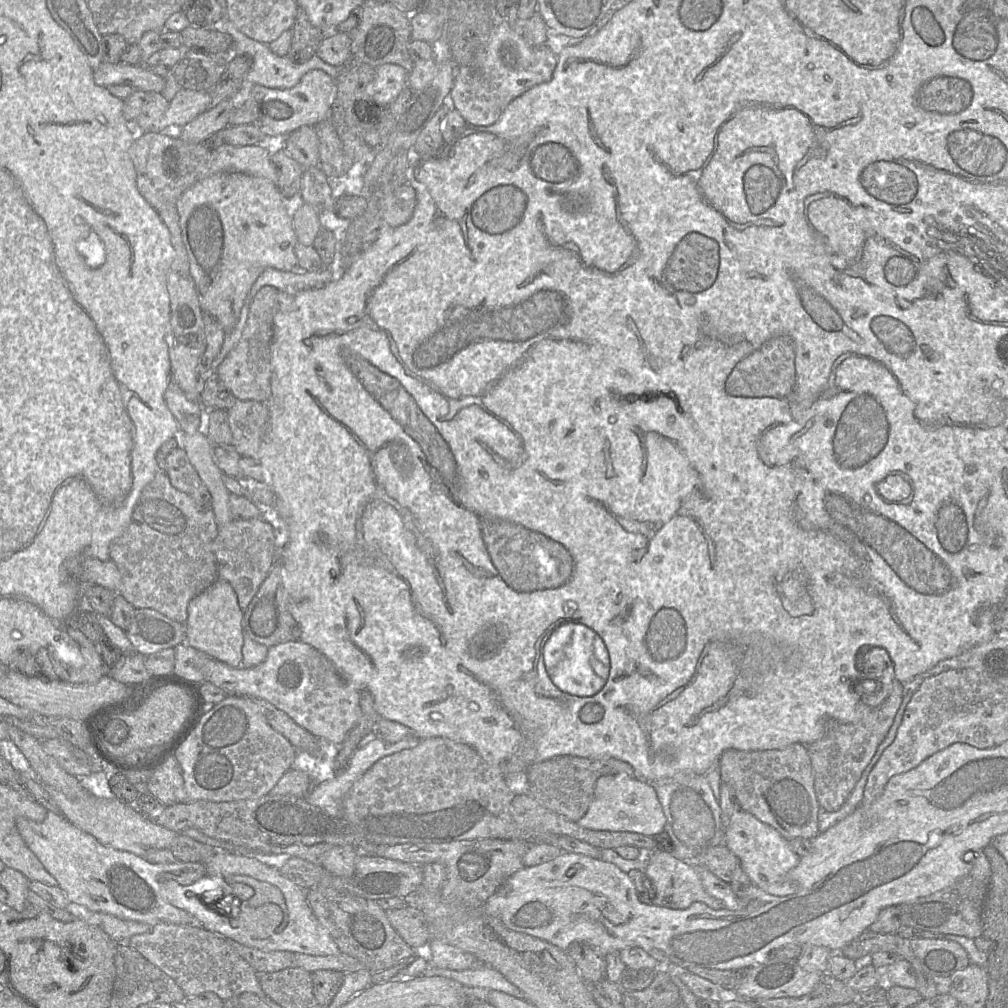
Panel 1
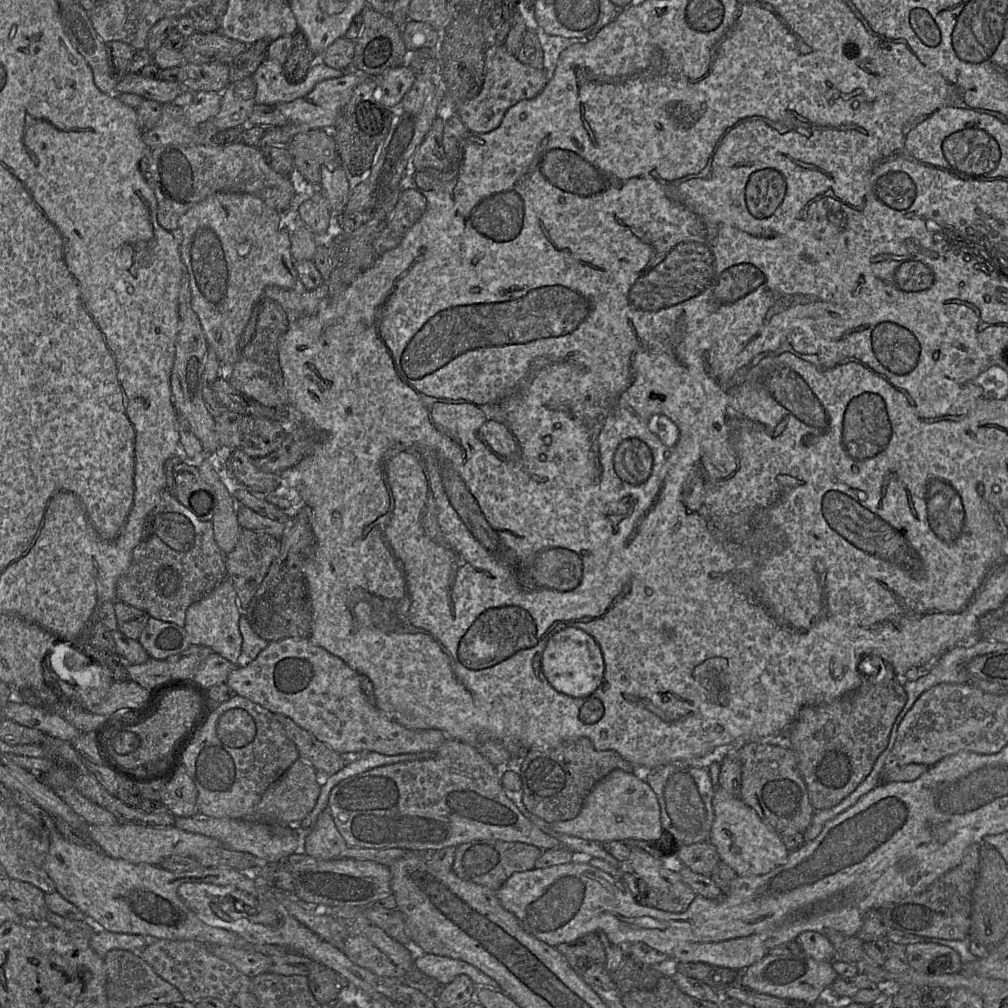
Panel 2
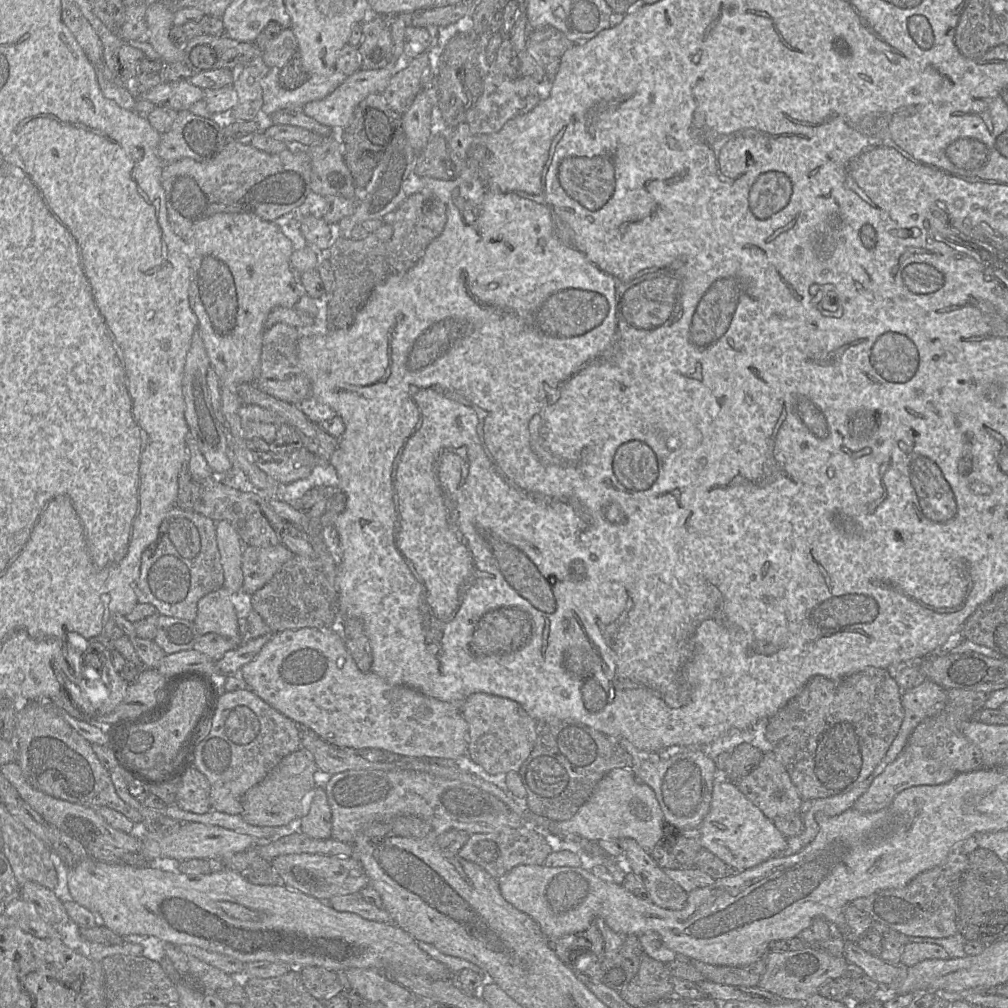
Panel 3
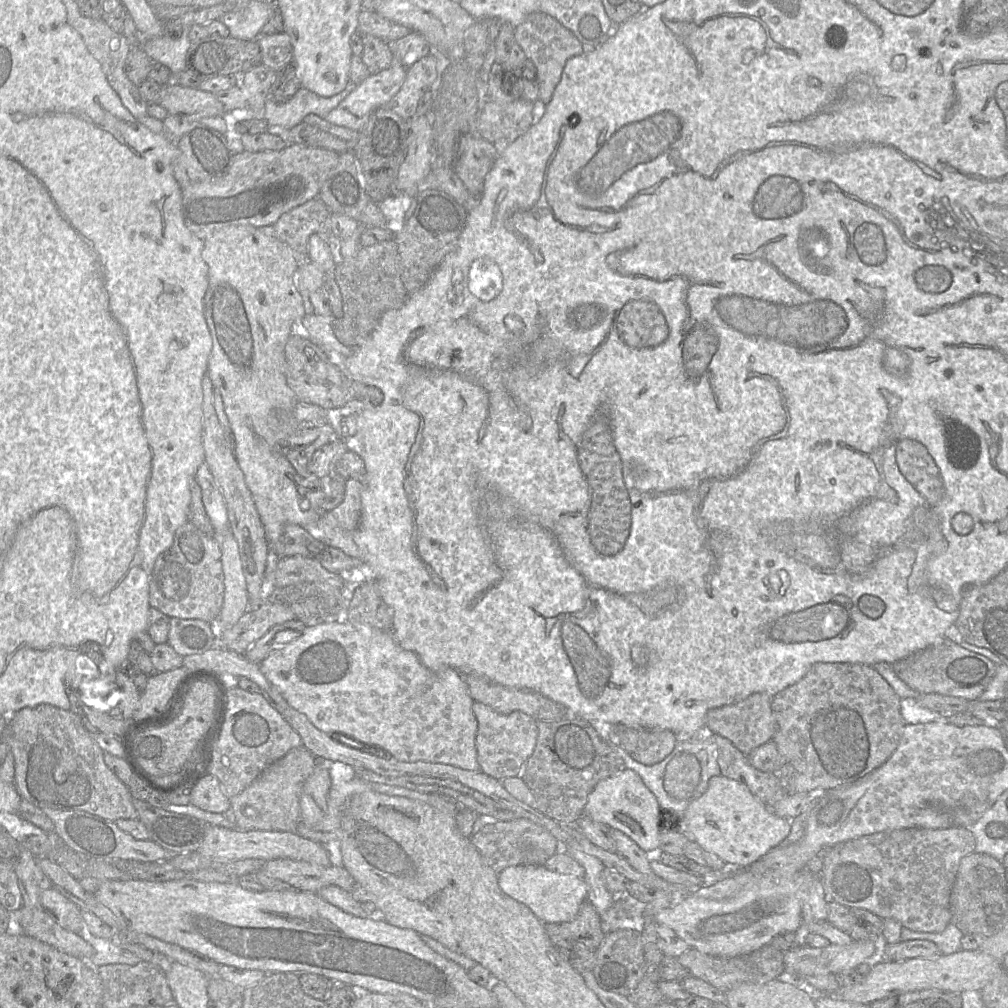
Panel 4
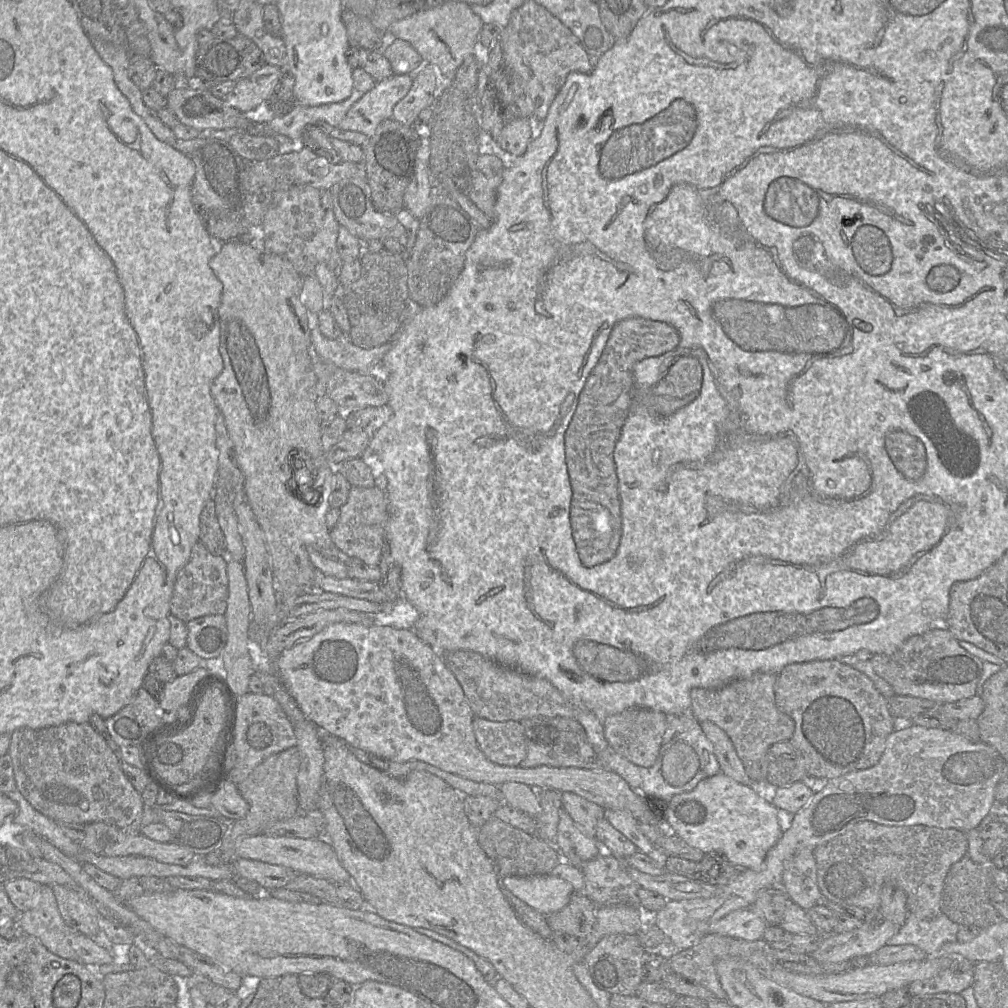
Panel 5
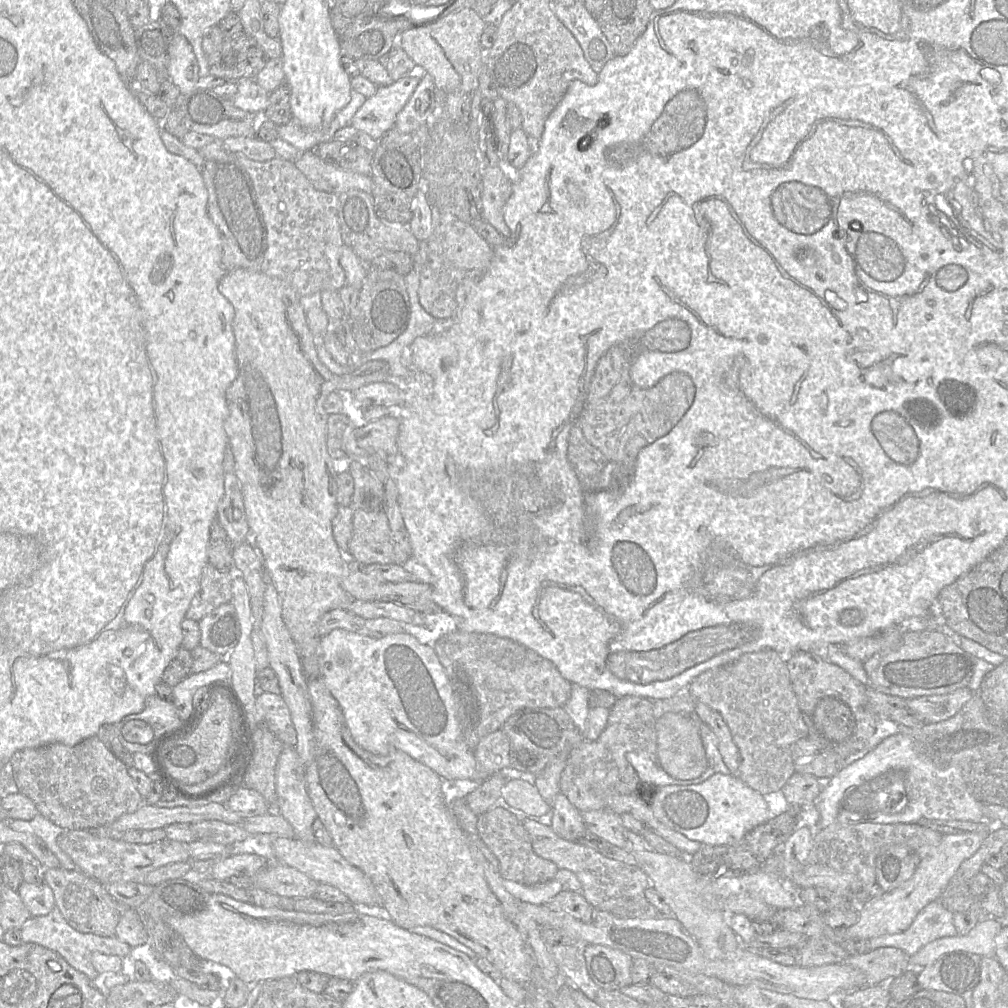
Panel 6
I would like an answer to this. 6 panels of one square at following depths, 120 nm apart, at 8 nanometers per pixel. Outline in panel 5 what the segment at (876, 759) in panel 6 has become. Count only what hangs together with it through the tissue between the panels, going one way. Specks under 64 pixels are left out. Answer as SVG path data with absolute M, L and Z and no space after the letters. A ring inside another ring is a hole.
M912 725L903 730L894 730L888 736L884 752L876 765L830 779L814 793L810 801L794 815L791 827L782 833L767 852L760 871L740 869L735 877L722 885L719 893L710 898L670 900L662 910L653 915L653 923L670 939L675 951L691 948L708 934L709 926L713 922L734 910L748 908L761 891L782 886L786 861L800 850L814 850L847 832L859 822L872 821L887 826L926 825L942 829L953 828L965 833L975 829L993 806L995 789L1006 764L1004 758L991 745L982 741L970 741L951 729Z

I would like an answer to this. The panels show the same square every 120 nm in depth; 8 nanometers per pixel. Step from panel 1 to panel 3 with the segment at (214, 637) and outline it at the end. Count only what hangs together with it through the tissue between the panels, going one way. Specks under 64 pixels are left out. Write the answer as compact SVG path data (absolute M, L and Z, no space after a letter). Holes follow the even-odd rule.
M225 586L198 601L197 616L193 622L200 636L216 633L236 643L236 647L242 644L232 593Z

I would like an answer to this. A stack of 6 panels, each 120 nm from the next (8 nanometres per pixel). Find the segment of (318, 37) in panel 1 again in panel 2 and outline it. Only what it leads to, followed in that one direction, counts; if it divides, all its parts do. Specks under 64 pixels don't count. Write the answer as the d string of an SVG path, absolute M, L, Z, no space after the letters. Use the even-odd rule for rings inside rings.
M298 29L292 35L292 47L283 64L284 74L289 83L303 82L317 58L308 46L305 35Z

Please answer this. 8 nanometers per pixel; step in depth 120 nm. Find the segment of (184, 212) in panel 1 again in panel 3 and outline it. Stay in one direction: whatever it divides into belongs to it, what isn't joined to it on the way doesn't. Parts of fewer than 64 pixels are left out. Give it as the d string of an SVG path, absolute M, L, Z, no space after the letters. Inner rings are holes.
M217 213L215 215L212 215L208 217L207 219L204 219L196 223L193 226L191 232L188 234L185 242L187 245L187 254L188 254L188 257L190 260L190 266L191 266L191 282L189 286L189 304L191 309L193 310L193 312L198 318L198 330L203 339L203 343L210 360L210 366L213 367L220 381L221 399L222 399L221 416L224 417L224 420L227 423L228 431L230 434L230 446L234 452L235 458L238 461L241 469L248 476L252 484L258 489L260 489L263 493L265 493L266 495L264 496L267 499L268 497L274 497L273 493L275 492L275 489L277 489L279 485L286 485L286 484L278 483L277 481L269 477L254 463L252 452L251 452L251 444L244 437L244 432L241 427L240 416L238 414L240 407L244 404L241 401L240 397L238 396L237 388L240 384L243 384L243 383L254 384L255 380L258 377L259 368L260 368L262 343L263 343L263 335L265 331L267 330L266 320L269 314L276 307L292 308L296 305L296 303L298 303L300 299L300 291L298 291L297 282L296 282L296 275L300 275L300 274L297 274L294 271L290 261L291 255L295 249L294 243L281 232L281 229L277 225L277 223L265 221L252 213Z

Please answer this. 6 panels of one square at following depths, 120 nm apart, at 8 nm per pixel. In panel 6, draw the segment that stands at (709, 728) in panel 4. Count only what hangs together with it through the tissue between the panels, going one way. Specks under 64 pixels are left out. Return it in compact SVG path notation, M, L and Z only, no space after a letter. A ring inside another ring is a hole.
M763 649L757 652L746 653L739 657L737 660L720 666L711 670L707 670L697 676L689 685L688 692L695 701L702 702L712 708L713 710L719 712L723 717L724 721L728 725L733 741L736 744L740 753L740 765L736 776L744 782L747 786L753 790L759 792L760 794L767 795L769 793L778 792L782 789L788 779L795 773L794 764L791 755L791 746L793 743L802 738L807 738L808 728L805 724L801 711L798 706L797 697L793 691L792 683L790 680L790 675L787 667L787 658L780 656L776 651L772 649Z

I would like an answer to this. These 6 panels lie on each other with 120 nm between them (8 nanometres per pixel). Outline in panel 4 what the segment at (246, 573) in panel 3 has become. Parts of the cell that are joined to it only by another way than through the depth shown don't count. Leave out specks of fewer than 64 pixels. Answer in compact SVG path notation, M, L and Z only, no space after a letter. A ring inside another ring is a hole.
M302 555L279 558L275 570L275 587L301 582L325 582L339 589L344 589L346 585L339 573L326 570L316 558Z

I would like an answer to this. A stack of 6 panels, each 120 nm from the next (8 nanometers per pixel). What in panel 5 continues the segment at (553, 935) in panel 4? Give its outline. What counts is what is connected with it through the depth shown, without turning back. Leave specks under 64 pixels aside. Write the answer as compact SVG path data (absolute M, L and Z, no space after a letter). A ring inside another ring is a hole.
M575 891L565 907L547 916L547 922L553 932L584 938L594 927L596 908L586 894Z

